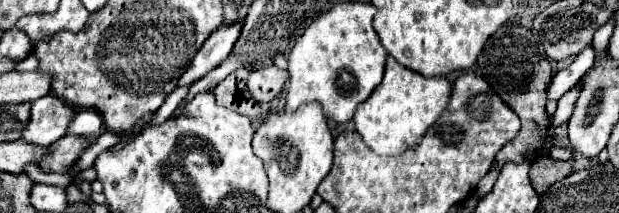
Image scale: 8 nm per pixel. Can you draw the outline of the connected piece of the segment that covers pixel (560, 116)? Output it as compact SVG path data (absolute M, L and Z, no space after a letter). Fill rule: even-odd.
M582 79L578 82L576 87L568 91L568 93L565 93L558 100L557 109L555 113L551 115L551 131L554 131L556 127L559 127L571 117L572 111L574 109L574 103L576 102L576 99L579 95L581 85Z

